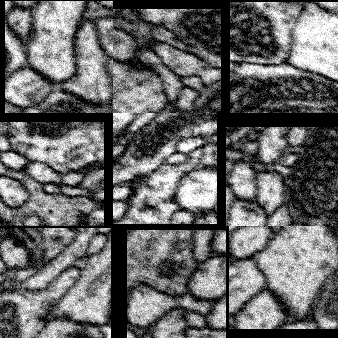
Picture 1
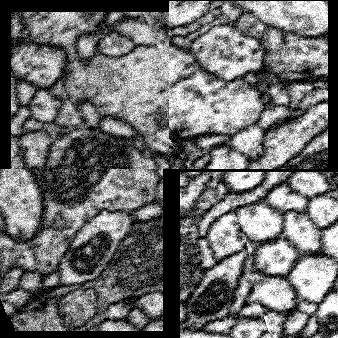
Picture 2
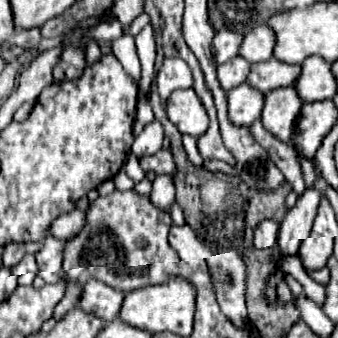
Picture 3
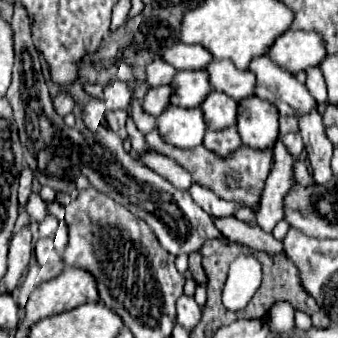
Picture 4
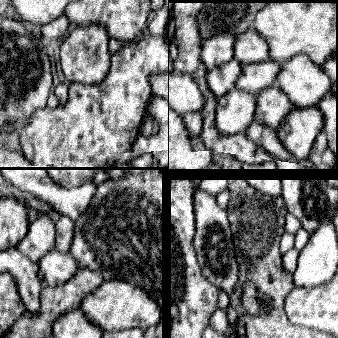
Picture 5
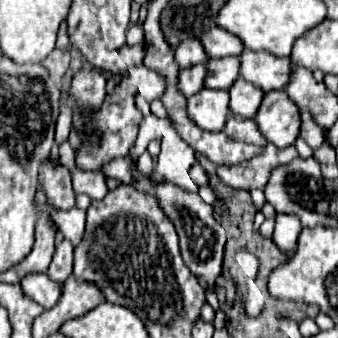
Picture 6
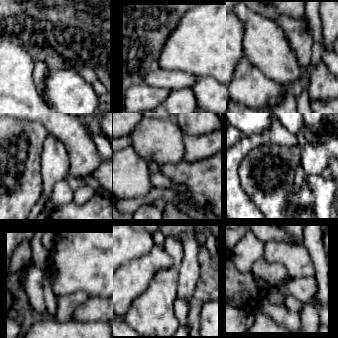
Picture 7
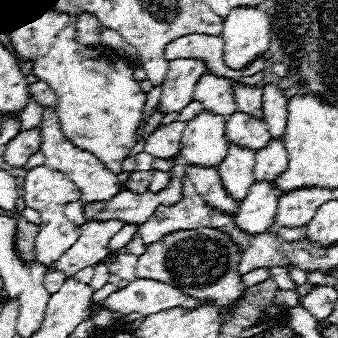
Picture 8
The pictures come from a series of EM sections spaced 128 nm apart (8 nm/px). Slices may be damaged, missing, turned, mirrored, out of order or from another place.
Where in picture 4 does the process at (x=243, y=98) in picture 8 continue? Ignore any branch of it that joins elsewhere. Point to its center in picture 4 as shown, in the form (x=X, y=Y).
(x=158, y=74)

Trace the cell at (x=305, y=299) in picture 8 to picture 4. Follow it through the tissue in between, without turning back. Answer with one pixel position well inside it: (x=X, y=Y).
(x=318, y=145)

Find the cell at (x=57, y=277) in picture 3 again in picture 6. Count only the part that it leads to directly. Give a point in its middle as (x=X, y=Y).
(x=37, y=262)

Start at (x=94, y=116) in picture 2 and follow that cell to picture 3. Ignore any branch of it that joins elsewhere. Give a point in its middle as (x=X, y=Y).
(x=67, y=227)

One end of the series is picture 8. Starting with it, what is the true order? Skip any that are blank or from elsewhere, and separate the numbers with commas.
8, 7, 1, 4, 6, 5, 2, 3

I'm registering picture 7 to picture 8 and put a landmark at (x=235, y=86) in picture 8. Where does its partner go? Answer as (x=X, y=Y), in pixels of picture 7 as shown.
(x=98, y=108)

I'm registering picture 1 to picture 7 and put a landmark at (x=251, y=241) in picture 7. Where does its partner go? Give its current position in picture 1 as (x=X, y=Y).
(x=86, y=243)

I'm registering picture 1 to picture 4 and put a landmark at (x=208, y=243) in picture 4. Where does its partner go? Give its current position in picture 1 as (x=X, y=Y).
(x=79, y=209)

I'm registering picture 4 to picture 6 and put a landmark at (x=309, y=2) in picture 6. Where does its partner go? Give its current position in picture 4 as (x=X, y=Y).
(x=292, y=10)

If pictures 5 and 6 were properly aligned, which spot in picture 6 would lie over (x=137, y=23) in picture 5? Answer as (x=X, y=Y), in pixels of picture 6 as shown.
(x=119, y=28)

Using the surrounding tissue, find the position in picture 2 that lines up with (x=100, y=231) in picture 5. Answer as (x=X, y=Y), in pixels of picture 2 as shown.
(x=86, y=153)

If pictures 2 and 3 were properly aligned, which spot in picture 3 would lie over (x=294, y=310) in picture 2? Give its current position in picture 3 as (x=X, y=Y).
(x=325, y=111)

